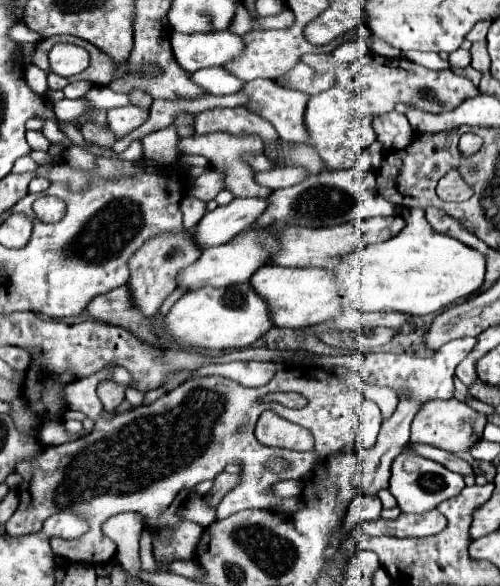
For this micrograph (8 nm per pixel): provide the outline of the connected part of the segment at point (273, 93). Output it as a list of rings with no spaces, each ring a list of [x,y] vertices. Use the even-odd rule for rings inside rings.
[[[250,80],[250,82],[246,82],[246,86],[240,92],[248,96],[246,108],[252,110],[254,114],[262,116],[264,120],[268,120],[276,128],[276,132],[282,140],[308,142],[308,130],[304,126],[304,112],[306,112],[306,104],[310,98],[308,94],[292,90],[292,88],[284,88],[284,86],[276,84],[274,80]]]

